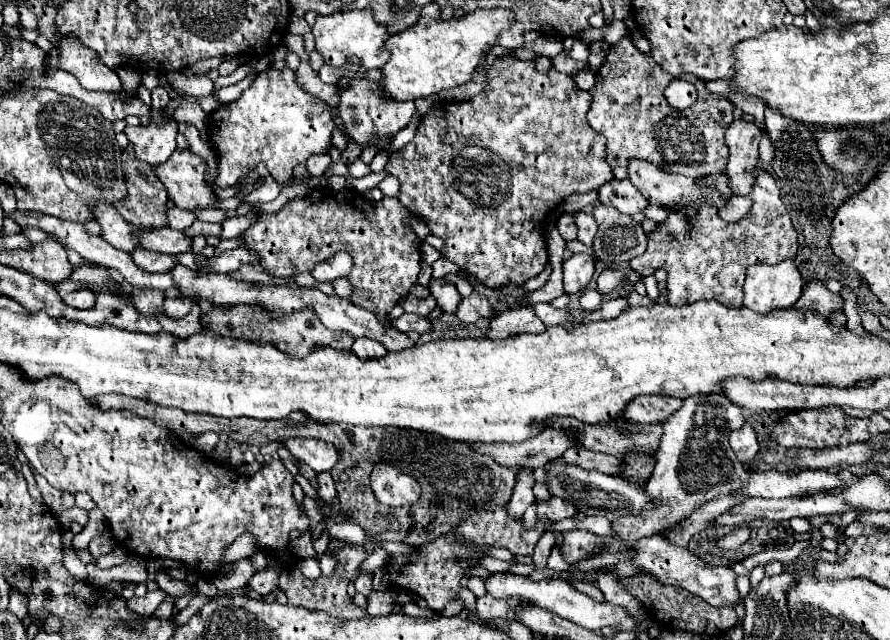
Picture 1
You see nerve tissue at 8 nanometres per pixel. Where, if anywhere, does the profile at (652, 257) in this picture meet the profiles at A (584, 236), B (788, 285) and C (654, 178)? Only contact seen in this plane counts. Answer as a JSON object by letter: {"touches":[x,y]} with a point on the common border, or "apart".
{"A":"apart","B":{"touches":[758,263]},"C":{"touches":[694,201]}}

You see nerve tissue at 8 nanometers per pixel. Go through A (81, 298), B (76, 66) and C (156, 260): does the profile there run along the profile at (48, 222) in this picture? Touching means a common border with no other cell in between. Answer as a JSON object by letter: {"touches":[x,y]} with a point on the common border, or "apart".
{"A":"apart","B":"apart","C":{"touches":[144,268]}}

